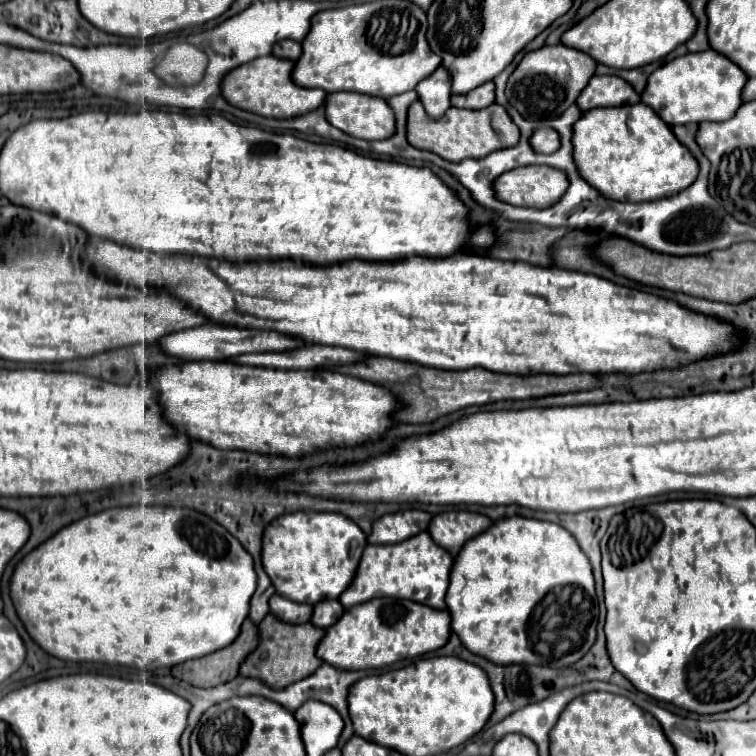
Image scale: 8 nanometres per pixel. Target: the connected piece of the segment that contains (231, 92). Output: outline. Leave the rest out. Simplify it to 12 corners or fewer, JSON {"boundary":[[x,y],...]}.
{"boundary":[[256,57],[220,83],[244,111],[288,119],[318,109],[324,89],[294,85],[294,61]]}

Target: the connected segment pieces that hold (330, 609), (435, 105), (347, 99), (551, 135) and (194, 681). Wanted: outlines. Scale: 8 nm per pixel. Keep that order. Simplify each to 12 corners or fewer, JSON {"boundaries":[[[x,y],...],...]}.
{"boundaries":[[[322,601],[314,605],[312,625],[328,629],[344,607],[340,601]],[[444,67],[416,85],[430,119],[450,107],[450,75]],[[326,97],[326,119],[346,135],[376,141],[394,133],[384,99]],[[550,127],[532,133],[534,151],[552,153],[560,147],[560,137]],[[246,619],[236,643],[180,663],[172,675],[194,687],[238,677],[258,647],[258,627]]]}

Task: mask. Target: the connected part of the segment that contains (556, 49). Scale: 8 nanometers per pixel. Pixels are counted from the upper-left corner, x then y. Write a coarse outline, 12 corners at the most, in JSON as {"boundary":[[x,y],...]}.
{"boundary":[[564,45],[528,51],[506,83],[524,119],[562,115],[596,61]]}

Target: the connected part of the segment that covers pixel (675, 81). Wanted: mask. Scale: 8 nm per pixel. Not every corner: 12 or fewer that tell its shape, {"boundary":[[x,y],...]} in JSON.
{"boundary":[[708,49],[648,77],[642,103],[670,127],[726,121],[748,77]]}

